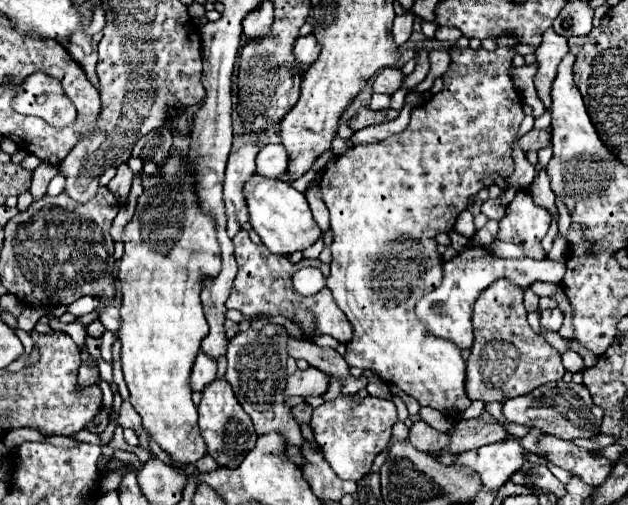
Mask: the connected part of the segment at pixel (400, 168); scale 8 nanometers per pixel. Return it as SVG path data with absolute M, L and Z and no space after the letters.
M502 33L502 37L496 39L496 49L494 51L486 51L486 49L460 49L456 45L452 45L448 49L450 53L450 65L446 69L446 73L442 75L444 79L444 89L440 93L436 93L430 101L426 101L424 105L418 105L412 109L410 113L410 123L408 127L398 133L398 135L390 135L388 139L380 141L380 143L372 143L372 145L358 145L358 147L352 147L348 153L344 153L342 157L338 157L332 165L328 165L326 173L322 175L322 181L320 181L320 193L322 193L322 201L324 205L328 207L330 211L330 225L332 225L332 231L334 231L334 243L332 243L332 273L326 281L328 289L332 291L338 307L344 311L344 315L348 317L354 333L352 333L352 339L350 343L346 345L346 363L350 367L360 367L360 369L368 369L368 371L374 371L382 381L386 383L392 383L396 387L400 387L406 395L414 397L422 407L432 407L432 409L438 409L438 411L444 411L444 413L456 413L456 411L464 411L470 407L470 399L466 397L466 391L464 391L464 377L466 377L466 363L462 361L460 357L460 351L454 343L442 339L442 337L434 337L432 333L426 333L426 325L422 325L422 321L418 321L416 313L414 313L414 305L430 291L430 289L436 289L438 287L438 281L442 281L442 257L440 253L436 251L436 235L438 233L450 233L452 227L454 227L454 221L456 217L468 207L468 197L476 195L480 189L484 189L482 185L482 179L492 175L492 173L498 173L502 179L508 179L514 171L514 161L512 161L512 141L518 133L518 127L524 119L524 111L522 111L522 99L512 83L512 77L510 77L510 69L512 69L512 59L516 55L514 47L518 45L518 41L514 41L514 37L510 37L510 33Z

